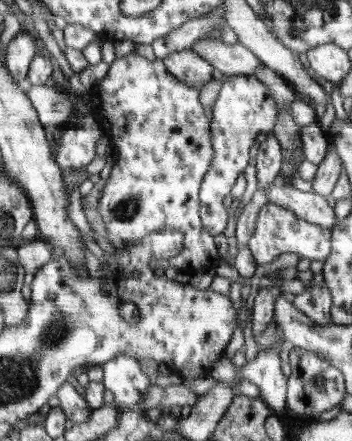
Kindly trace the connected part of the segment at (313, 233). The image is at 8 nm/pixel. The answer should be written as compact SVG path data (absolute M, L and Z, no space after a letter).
M269 203L257 219L248 246L258 265L267 265L275 261L281 253L296 253L303 258L324 262L332 252L332 233L330 229L323 229L321 225L302 221L293 211Z

